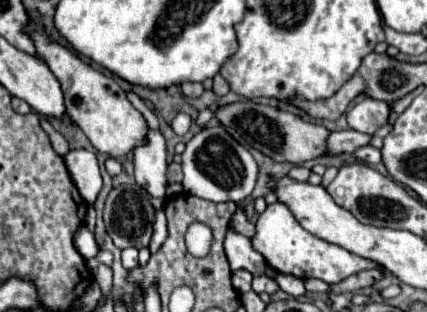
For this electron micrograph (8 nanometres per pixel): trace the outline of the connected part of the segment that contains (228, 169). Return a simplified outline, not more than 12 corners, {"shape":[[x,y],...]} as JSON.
{"shape":[[221,125],[187,143],[185,193],[241,203],[257,163]]}

